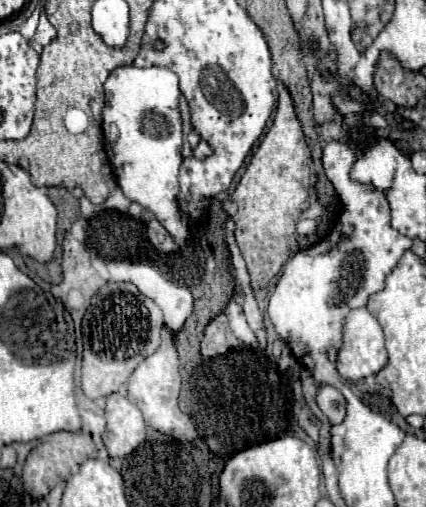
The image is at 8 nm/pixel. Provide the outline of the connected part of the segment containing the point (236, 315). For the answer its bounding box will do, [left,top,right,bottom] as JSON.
[225,297,257,347]

